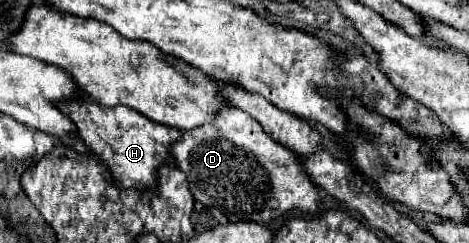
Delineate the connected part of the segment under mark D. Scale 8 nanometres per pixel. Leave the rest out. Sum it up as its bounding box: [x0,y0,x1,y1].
[171,108,321,224]

